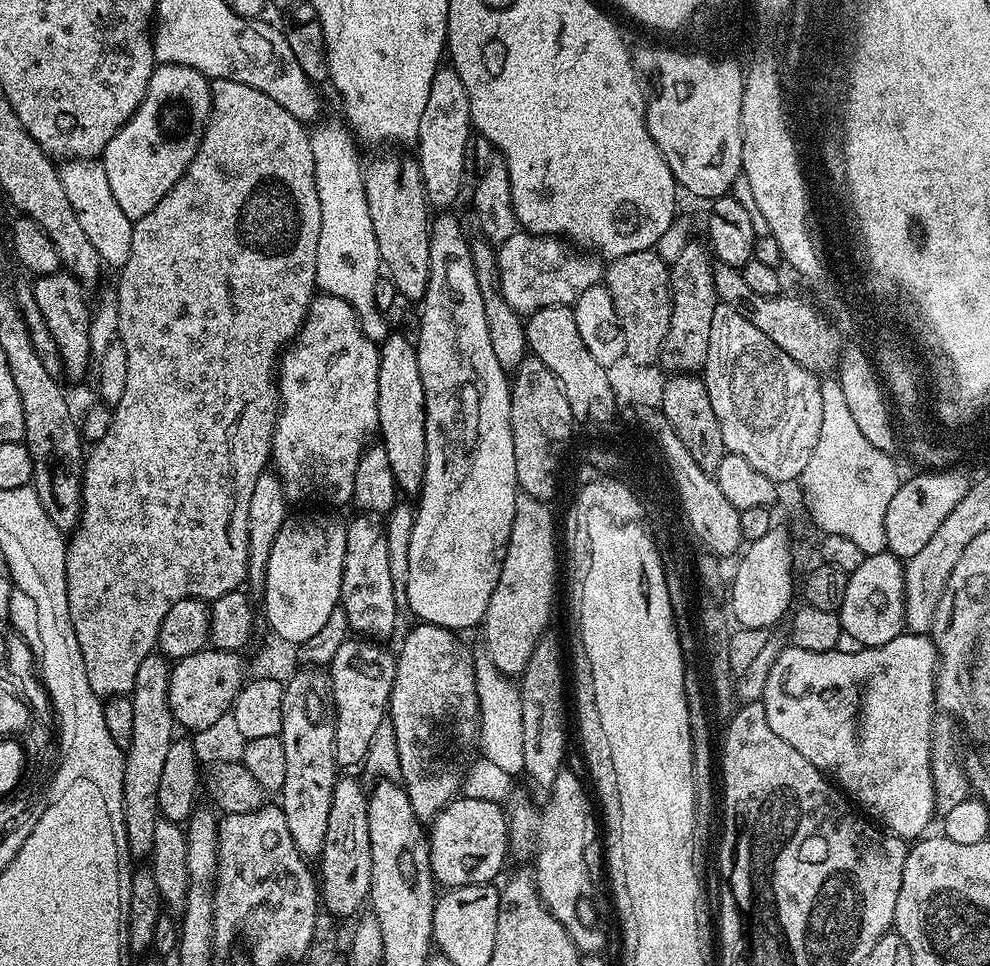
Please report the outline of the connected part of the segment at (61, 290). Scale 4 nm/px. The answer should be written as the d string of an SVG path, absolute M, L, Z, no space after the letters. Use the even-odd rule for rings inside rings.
M61 270L49 276L37 276L32 284L34 302L38 310L42 310L42 318L46 318L46 330L50 330L50 338L54 338L54 346L58 346L60 366L63 375L72 380L80 380L88 372L88 363L94 360L90 350L90 304L84 301L85 285L80 283L72 273Z

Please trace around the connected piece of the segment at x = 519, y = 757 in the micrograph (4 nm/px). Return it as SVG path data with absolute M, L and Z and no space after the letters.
M477 659L476 696L480 699L480 718L478 733L480 744L484 747L483 755L490 762L502 766L506 774L516 778L524 772L524 755L522 754L522 702L519 687L503 672L498 671L491 660Z

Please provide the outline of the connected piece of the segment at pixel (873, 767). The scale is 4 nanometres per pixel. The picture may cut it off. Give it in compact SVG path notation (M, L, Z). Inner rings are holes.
M901 634L880 648L861 647L858 654L842 654L835 650L815 652L791 646L781 647L777 651L772 665L768 668L762 703L766 710L766 722L770 722L770 730L774 730L774 734L778 734L778 738L782 738L782 742L790 742L790 746L794 746L794 750L798 750L798 754L802 754L802 758L806 758L825 776L835 781L840 791L851 797L873 821L879 822L893 836L898 836L905 842L912 842L923 837L929 831L928 823L932 820L932 814L934 815L937 811L936 792L931 774L931 732L934 719L932 710L934 711L936 703L935 681L938 673L938 657L935 644L927 635L924 635L925 637L908 635Z

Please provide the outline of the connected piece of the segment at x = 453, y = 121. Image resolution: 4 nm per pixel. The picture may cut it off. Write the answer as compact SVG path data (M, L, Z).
M451 66L437 67L430 82L426 110L422 110L420 135L415 145L429 205L436 207L437 204L440 210L444 210L447 204L459 198L460 187L464 184L464 159L468 156L468 132L472 131L470 98L466 94L466 86L462 86L462 78L458 78L455 68Z

